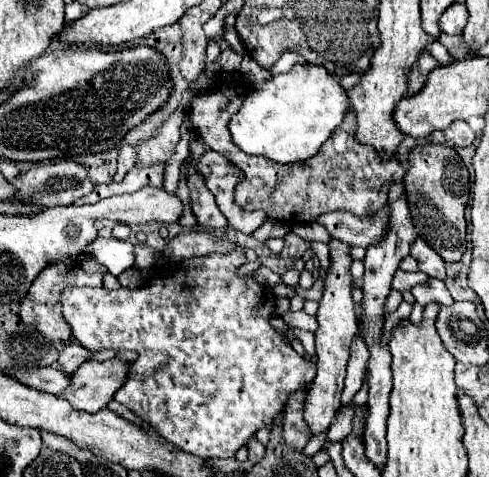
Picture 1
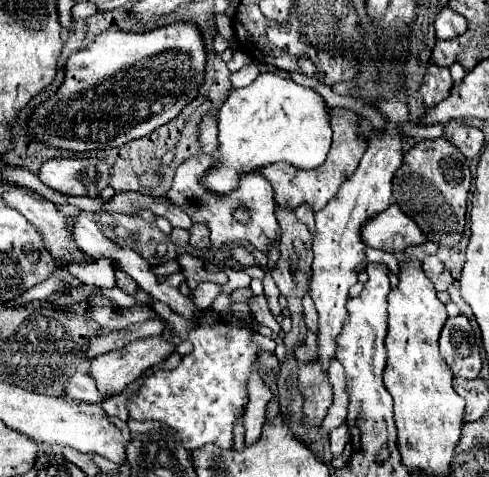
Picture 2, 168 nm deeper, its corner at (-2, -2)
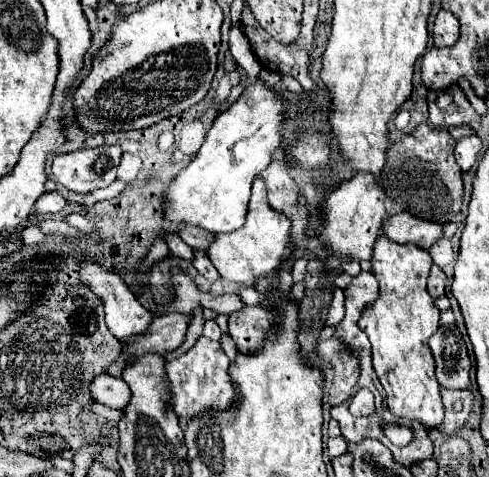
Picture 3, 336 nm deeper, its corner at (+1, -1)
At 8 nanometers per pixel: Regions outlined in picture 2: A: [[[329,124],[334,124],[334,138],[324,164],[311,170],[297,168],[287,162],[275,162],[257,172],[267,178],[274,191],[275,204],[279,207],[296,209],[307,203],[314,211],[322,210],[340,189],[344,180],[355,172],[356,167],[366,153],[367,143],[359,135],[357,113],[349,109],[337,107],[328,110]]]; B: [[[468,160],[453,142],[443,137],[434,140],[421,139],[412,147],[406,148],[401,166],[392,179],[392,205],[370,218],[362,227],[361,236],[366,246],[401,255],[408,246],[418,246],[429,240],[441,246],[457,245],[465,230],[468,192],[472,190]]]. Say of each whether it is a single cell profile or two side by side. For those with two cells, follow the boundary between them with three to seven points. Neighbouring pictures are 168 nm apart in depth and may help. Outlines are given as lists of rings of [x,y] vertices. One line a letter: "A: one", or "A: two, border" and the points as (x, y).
A: one
B: two, border (392, 203), (394, 202), (419, 227), (428, 240)

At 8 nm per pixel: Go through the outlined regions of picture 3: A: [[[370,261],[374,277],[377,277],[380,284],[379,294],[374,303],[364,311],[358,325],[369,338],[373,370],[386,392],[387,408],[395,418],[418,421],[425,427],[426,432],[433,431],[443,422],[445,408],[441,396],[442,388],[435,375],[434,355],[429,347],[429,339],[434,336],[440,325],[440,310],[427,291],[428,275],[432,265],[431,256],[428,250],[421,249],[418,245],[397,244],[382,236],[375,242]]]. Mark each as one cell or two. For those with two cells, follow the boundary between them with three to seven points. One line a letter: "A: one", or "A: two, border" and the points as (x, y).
A: one

